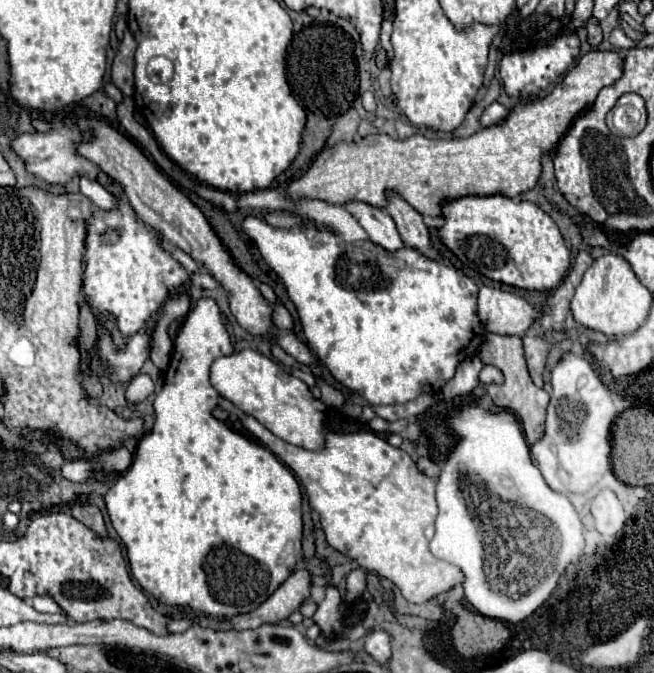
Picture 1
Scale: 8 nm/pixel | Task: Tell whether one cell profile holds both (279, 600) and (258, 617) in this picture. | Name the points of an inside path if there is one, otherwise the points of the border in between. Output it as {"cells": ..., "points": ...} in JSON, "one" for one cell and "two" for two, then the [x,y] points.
{"cells":"one","points":[[267,606]]}

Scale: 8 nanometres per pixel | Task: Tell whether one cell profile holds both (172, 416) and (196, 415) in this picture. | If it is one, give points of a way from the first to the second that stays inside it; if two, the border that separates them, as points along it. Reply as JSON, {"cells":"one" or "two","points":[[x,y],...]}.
{"cells":"one","points":[[189,410]]}

